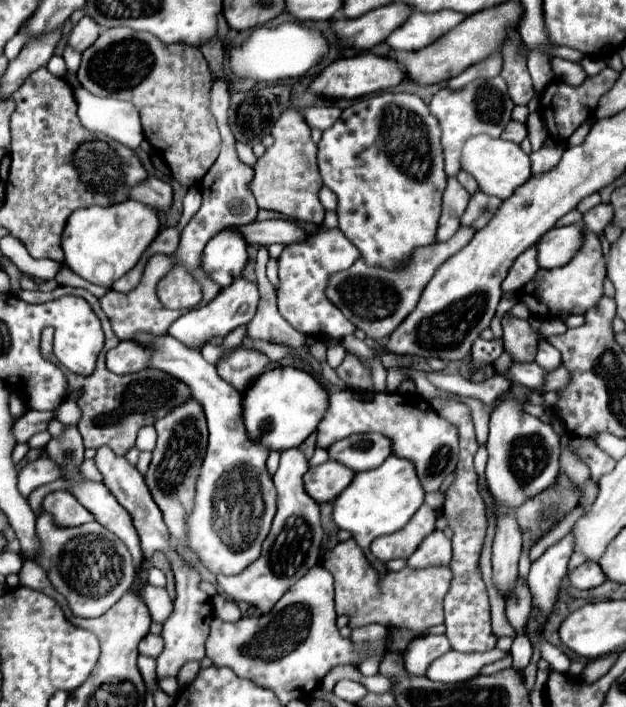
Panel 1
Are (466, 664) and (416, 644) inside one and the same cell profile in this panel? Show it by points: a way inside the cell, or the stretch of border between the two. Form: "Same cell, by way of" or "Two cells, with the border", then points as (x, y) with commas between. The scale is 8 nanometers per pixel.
Two cells, with the border (426, 676), (429, 665), (451, 649)

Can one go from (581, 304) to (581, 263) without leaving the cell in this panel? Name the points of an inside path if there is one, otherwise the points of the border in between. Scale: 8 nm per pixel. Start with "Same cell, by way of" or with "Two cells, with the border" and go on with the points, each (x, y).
Same cell, by way of (584, 299)

